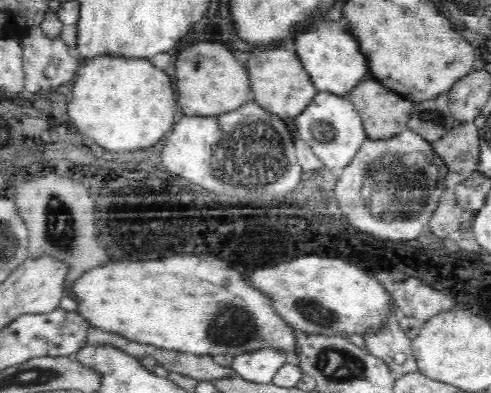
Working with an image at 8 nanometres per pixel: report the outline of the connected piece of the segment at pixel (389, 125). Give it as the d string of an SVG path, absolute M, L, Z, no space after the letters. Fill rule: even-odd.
M369 78L359 81L347 95L359 110L367 137L388 137L407 128L415 103L411 99Z

